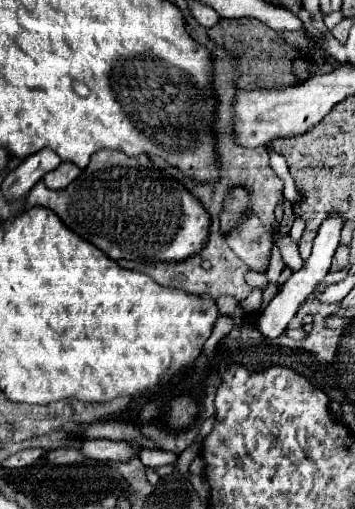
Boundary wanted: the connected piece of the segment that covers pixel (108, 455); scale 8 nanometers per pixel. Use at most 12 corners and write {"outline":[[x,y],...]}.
{"outline":[[83,441],[81,453],[95,461],[127,463],[135,449],[125,441]]}

